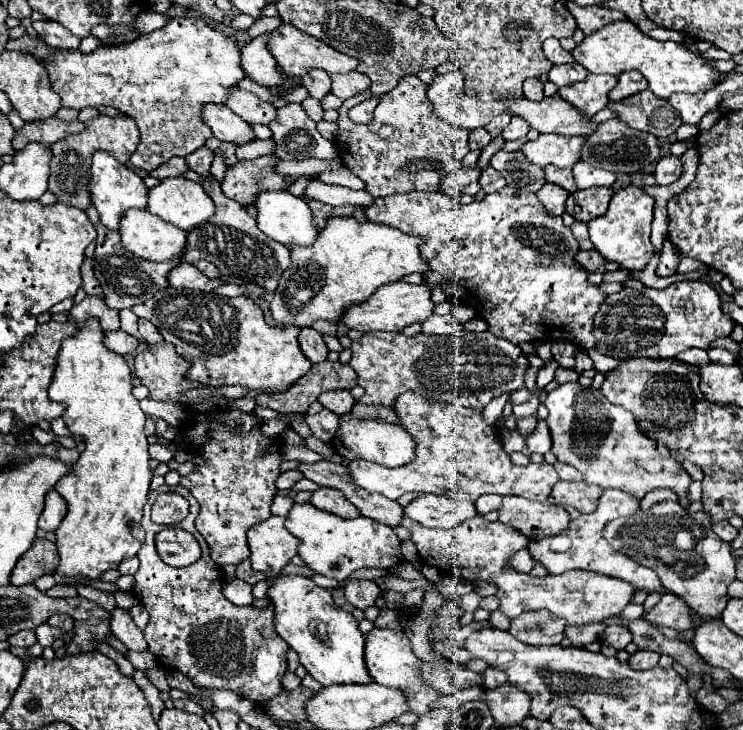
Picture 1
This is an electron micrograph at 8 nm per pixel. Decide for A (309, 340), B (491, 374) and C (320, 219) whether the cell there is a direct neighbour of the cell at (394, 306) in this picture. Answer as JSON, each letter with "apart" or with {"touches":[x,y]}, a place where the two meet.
{"A":"apart","B":{"touches":[382,331]},"C":"apart"}

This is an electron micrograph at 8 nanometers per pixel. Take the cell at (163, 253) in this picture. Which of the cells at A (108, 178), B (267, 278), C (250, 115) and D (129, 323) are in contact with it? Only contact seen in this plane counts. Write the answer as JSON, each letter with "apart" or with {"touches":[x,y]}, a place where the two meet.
{"A":{"touches":[126,211]},"B":{"touches":[184,245]},"C":"apart","D":"apart"}

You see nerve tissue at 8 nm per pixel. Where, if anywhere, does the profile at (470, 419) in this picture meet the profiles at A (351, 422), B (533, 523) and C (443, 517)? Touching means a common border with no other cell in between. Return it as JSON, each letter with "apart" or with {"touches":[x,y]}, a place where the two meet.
{"A":{"touches":[393,466]},"B":{"touches":[525,498]},"C":{"touches":[448,496]}}

